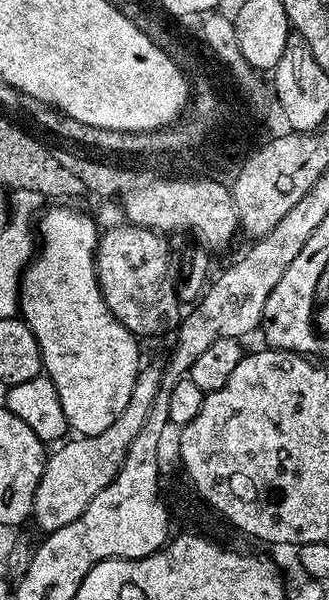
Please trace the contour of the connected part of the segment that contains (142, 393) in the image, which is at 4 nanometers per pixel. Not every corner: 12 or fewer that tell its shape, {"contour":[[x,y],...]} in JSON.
{"contour":[[138,370],[127,409],[103,433],[48,452],[31,516],[71,525],[116,477],[159,393]]}

